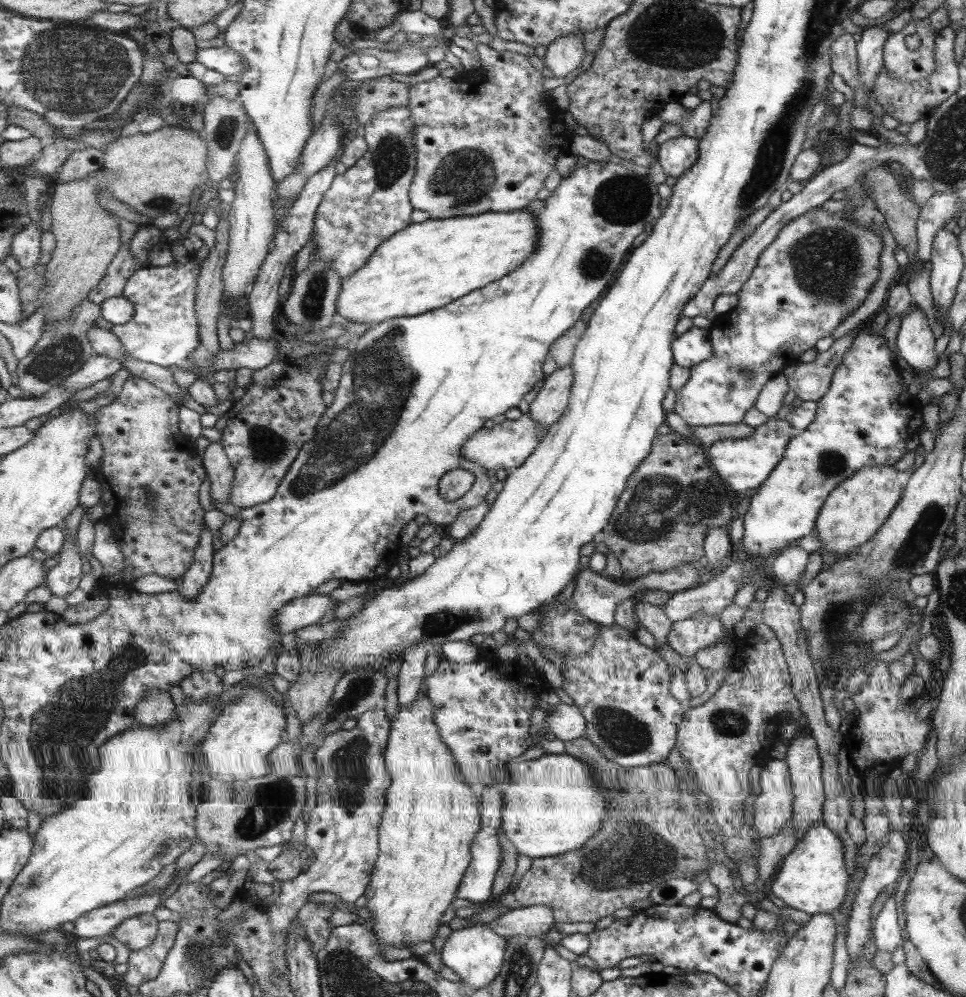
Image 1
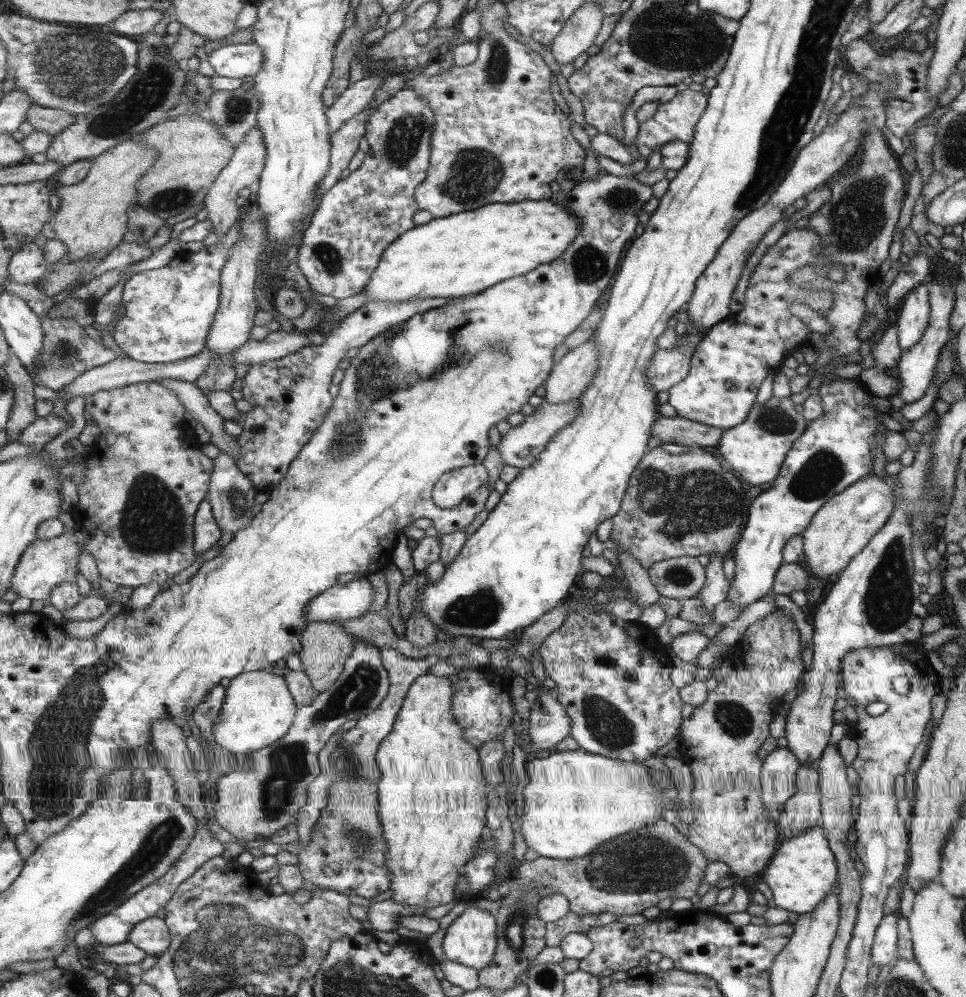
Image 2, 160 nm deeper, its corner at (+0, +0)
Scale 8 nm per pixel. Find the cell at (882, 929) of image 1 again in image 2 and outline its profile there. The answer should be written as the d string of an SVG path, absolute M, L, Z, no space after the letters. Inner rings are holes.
M884 915L881 922L876 926L872 948L870 949L871 962L876 966L883 967L897 957L896 918L895 915Z

